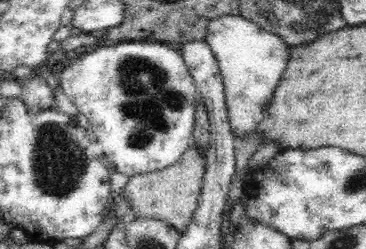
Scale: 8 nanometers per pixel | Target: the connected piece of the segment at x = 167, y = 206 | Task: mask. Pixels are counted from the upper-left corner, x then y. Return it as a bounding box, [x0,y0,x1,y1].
[123,145,206,232]

